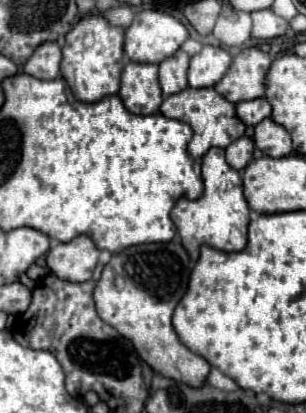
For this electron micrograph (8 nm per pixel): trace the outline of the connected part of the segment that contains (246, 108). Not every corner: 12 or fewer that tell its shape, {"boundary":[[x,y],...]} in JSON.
{"boundary":[[264,97],[240,101],[238,117],[246,125],[258,125],[272,115]]}

